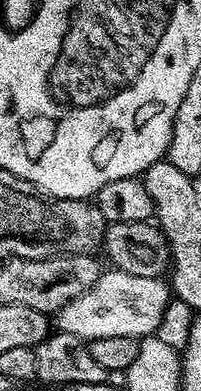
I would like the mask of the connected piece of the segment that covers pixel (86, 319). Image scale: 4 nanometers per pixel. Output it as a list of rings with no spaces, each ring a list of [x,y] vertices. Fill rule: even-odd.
[[[107,268],[100,273],[93,288],[69,300],[57,311],[53,326],[60,334],[72,334],[84,340],[101,336],[129,336],[142,340],[158,331],[172,298],[173,291],[163,278],[129,276],[129,272]]]

